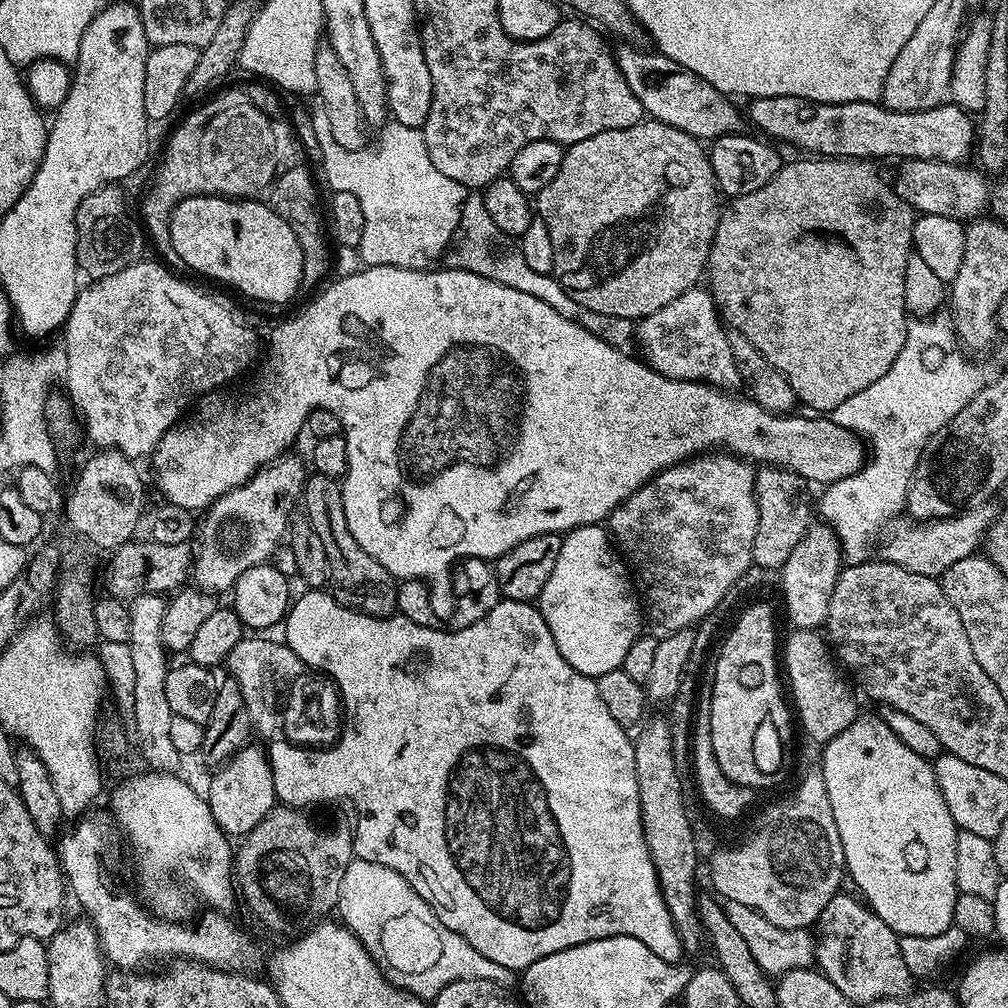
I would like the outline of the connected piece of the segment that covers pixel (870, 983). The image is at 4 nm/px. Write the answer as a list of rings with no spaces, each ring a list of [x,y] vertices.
[[[837,894],[822,910],[818,921],[820,932],[815,941],[815,963],[819,971],[856,1006],[871,1006],[875,1000],[909,995],[914,988],[914,977],[902,958],[900,937],[872,912],[863,899],[852,896]]]

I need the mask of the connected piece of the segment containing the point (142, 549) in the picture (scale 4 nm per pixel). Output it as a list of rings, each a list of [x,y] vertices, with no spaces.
[[[133,538],[127,544],[121,544],[111,556],[107,591],[125,602],[130,602],[136,596],[145,594],[158,596],[175,593],[185,583],[183,580],[189,579],[194,548],[191,543],[165,546],[163,542],[154,542],[147,538]]]

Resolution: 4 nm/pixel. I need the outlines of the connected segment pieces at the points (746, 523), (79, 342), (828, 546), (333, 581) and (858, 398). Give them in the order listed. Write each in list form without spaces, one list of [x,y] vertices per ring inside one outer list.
[[[731,454],[694,456],[659,472],[630,498],[617,506],[606,521],[622,553],[642,601],[642,612],[651,635],[663,638],[700,623],[735,589],[752,563],[754,534],[758,530],[756,472],[749,461]]]
[[[141,258],[135,264],[118,270],[118,274],[110,274],[101,280],[92,280],[89,288],[81,287],[76,293],[76,301],[68,315],[68,323],[62,329],[64,345],[62,351],[62,381],[68,389],[66,395],[72,402],[72,407],[82,417],[82,428],[100,450],[115,450],[129,458],[136,456],[151,457],[152,451],[158,446],[162,434],[170,430],[201,398],[220,390],[223,384],[231,382],[235,376],[240,376],[252,364],[256,356],[256,332],[250,325],[244,324],[240,316],[232,308],[223,308],[212,296],[199,292],[192,284],[179,280],[172,272],[163,268],[163,263],[155,264],[152,260]]]
[[[824,522],[813,523],[778,576],[779,587],[784,587],[784,604],[793,629],[816,630],[827,621],[830,598],[842,571],[840,558],[842,560],[842,543],[837,529]]]
[[[312,472],[304,482],[302,508],[303,504],[305,510],[308,511],[307,523],[312,524],[314,530],[318,530],[318,538],[322,538],[326,554],[330,558],[328,579],[332,597],[342,606],[355,612],[371,616],[393,615],[397,611],[398,581],[396,577],[388,573],[386,566],[382,566],[382,562],[370,558],[370,554],[366,554],[362,546],[358,546],[358,538],[350,534],[350,522],[346,522],[344,490],[341,481]]]
[[[949,315],[913,317],[909,319],[906,342],[894,366],[877,382],[846,398],[828,418],[866,441],[870,454],[916,452],[920,440],[928,442],[988,384],[989,373],[965,357],[970,359],[961,350]]]

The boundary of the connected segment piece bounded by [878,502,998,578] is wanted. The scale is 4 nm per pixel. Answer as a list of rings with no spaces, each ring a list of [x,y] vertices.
[[[989,502],[960,512],[957,516],[944,516],[941,520],[921,522],[911,518],[897,518],[889,521],[878,540],[878,556],[887,564],[902,566],[914,574],[923,576],[944,575],[954,562],[973,555],[983,545],[988,527],[998,515],[995,503]]]

